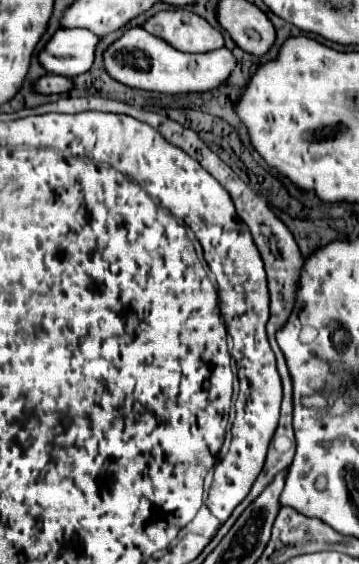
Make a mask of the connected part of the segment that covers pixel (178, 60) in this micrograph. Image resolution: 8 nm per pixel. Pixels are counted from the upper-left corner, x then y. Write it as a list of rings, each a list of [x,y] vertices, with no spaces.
[[[134,27],[108,47],[108,51],[104,53],[104,65],[110,77],[128,87],[176,95],[176,93],[204,93],[220,87],[222,83],[228,81],[230,73],[234,71],[236,57],[226,47],[218,49],[216,53],[202,55],[180,53],[160,37],[152,37],[142,27]]]

